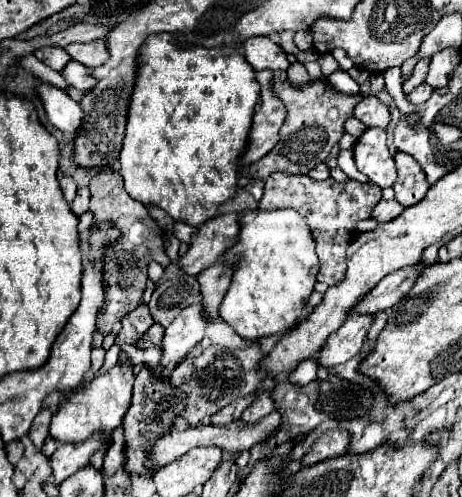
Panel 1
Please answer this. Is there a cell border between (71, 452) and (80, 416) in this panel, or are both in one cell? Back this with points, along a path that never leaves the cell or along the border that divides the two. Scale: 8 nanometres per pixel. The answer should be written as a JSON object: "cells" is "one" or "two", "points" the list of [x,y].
{"cells":"two","points":[[60,444],[84,443],[90,437],[101,436],[103,438],[103,447],[100,447],[90,457],[89,464]]}

